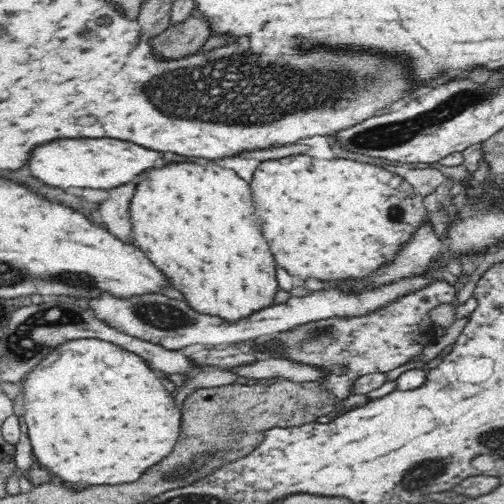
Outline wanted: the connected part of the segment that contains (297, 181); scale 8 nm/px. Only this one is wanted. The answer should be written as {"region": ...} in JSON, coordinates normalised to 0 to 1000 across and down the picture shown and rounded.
{"region":[[[597,304],[532,317],[512,325],[496,369],[508,421],[520,437],[520,464],[544,504],[544,516],[599,556],[726,548],[734,536],[778,512],[790,488],[810,476],[813,462],[837,438],[853,435],[837,403],[839,389],[804,353],[754,329],[690,313],[635,317]]]}

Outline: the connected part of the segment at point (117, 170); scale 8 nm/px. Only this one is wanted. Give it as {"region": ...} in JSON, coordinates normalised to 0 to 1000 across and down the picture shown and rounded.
{"region":[[[139,274],[139,278],[107,278],[83,290],[71,290],[60,306],[60,321],[52,329],[60,333],[63,353],[75,353],[99,369],[111,373],[187,373],[187,377],[210,377],[226,373],[234,365],[258,361],[270,345],[282,337],[306,329],[306,321],[317,313],[310,300],[222,278],[222,274]]]}

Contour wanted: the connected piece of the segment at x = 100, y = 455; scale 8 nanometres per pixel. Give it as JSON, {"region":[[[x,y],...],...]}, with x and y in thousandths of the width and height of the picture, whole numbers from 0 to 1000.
{"region":[[[194,671],[123,679],[67,726],[40,766],[67,911],[135,958],[165,964],[262,956],[294,925],[337,901],[353,873],[359,808],[345,802],[343,782],[337,786],[321,770],[313,746],[274,702],[242,694],[222,679]]]}

